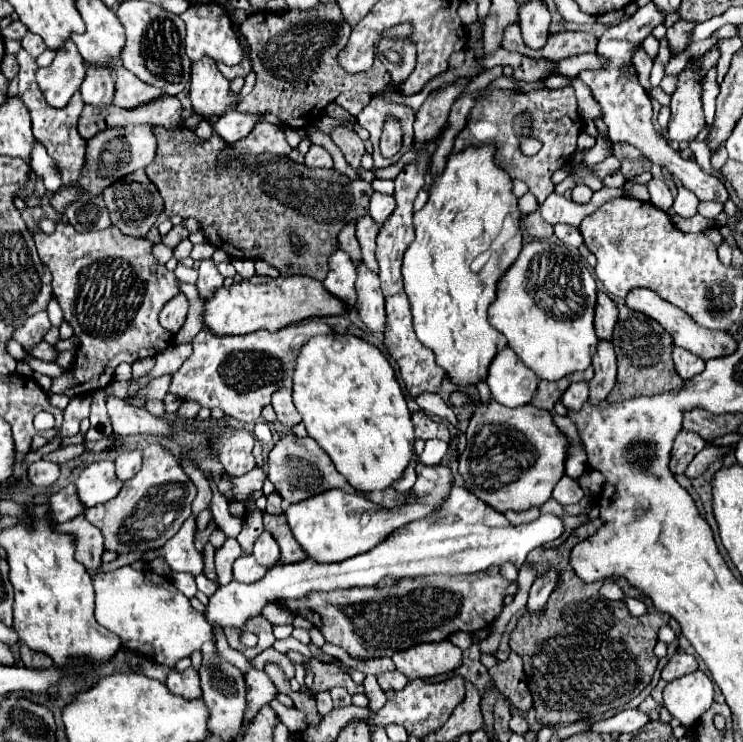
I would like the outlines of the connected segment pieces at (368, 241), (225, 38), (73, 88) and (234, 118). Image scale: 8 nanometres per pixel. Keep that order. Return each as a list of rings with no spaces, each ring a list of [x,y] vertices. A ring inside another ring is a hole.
[[[362,217],[356,225],[356,239],[362,247],[362,257],[364,257],[364,265],[378,273],[378,261],[376,261],[376,237],[378,237],[378,229],[380,225],[370,217]]]
[[[210,1],[204,5],[190,5],[180,15],[180,19],[186,23],[186,55],[192,61],[198,61],[202,57],[210,57],[214,61],[224,61],[226,65],[238,65],[242,61],[242,49],[232,31],[232,19],[220,3]]]
[[[72,41],[56,53],[50,67],[38,69],[36,73],[38,87],[42,87],[46,103],[56,109],[62,109],[70,101],[70,97],[80,89],[84,77],[86,65],[82,63],[82,57],[78,49],[74,49]]]
[[[234,109],[234,111],[226,113],[224,117],[220,117],[214,123],[214,129],[226,143],[236,143],[254,129],[254,125],[260,121],[260,117],[262,117],[260,113],[254,115],[254,113],[242,113],[242,111]]]

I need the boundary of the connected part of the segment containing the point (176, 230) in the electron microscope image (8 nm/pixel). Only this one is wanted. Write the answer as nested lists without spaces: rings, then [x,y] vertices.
[[[180,223],[180,225],[176,225],[176,227],[172,227],[172,231],[162,239],[162,243],[164,245],[170,245],[170,247],[174,247],[174,245],[178,245],[182,239],[188,239],[188,235],[190,235],[190,231]]]

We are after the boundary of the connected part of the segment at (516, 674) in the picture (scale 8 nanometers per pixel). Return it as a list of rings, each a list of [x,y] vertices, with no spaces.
[[[510,653],[510,657],[504,663],[494,665],[488,673],[490,673],[494,687],[510,701],[512,707],[516,707],[520,711],[532,709],[532,697],[530,697],[530,689],[526,685],[522,659],[516,653]]]

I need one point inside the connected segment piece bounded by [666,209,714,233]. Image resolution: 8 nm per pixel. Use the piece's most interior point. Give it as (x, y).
(697, 223)

